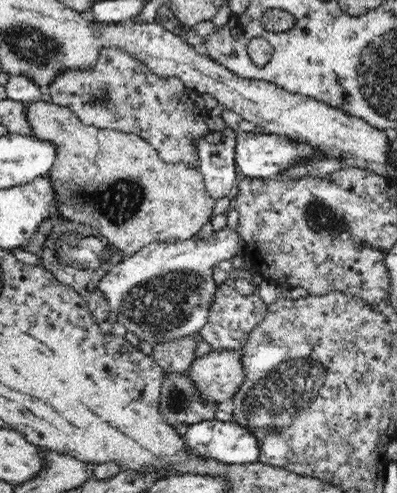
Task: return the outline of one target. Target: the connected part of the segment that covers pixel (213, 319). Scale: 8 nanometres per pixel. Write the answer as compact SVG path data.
M228 277L222 284L217 283L214 297L210 297L206 325L203 325L198 331L200 336L202 336L201 341L210 346L210 351L240 351L246 345L248 333L258 325L258 322L265 319L268 306L260 298L257 290L254 289L254 293L242 294L237 290L234 279Z

